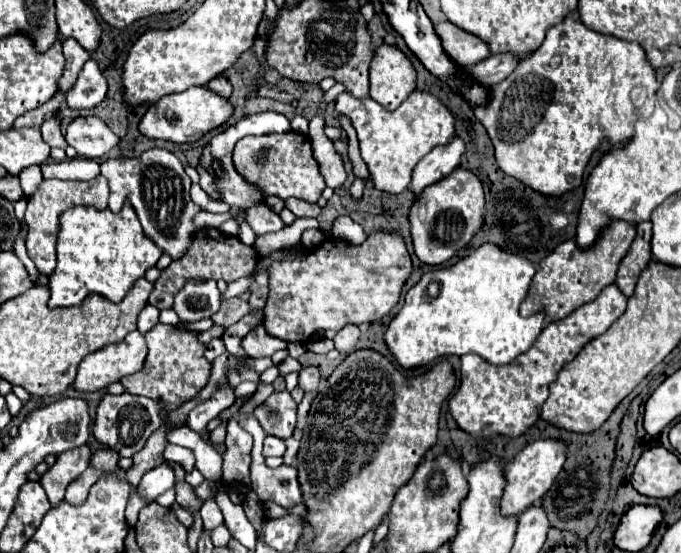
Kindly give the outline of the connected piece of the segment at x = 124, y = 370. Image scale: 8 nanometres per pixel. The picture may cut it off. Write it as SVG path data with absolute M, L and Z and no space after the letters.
M137 330L127 334L121 344L101 348L85 356L79 364L73 388L77 392L97 392L107 388L113 382L119 382L123 376L135 374L143 368L147 356L147 346L143 334Z

